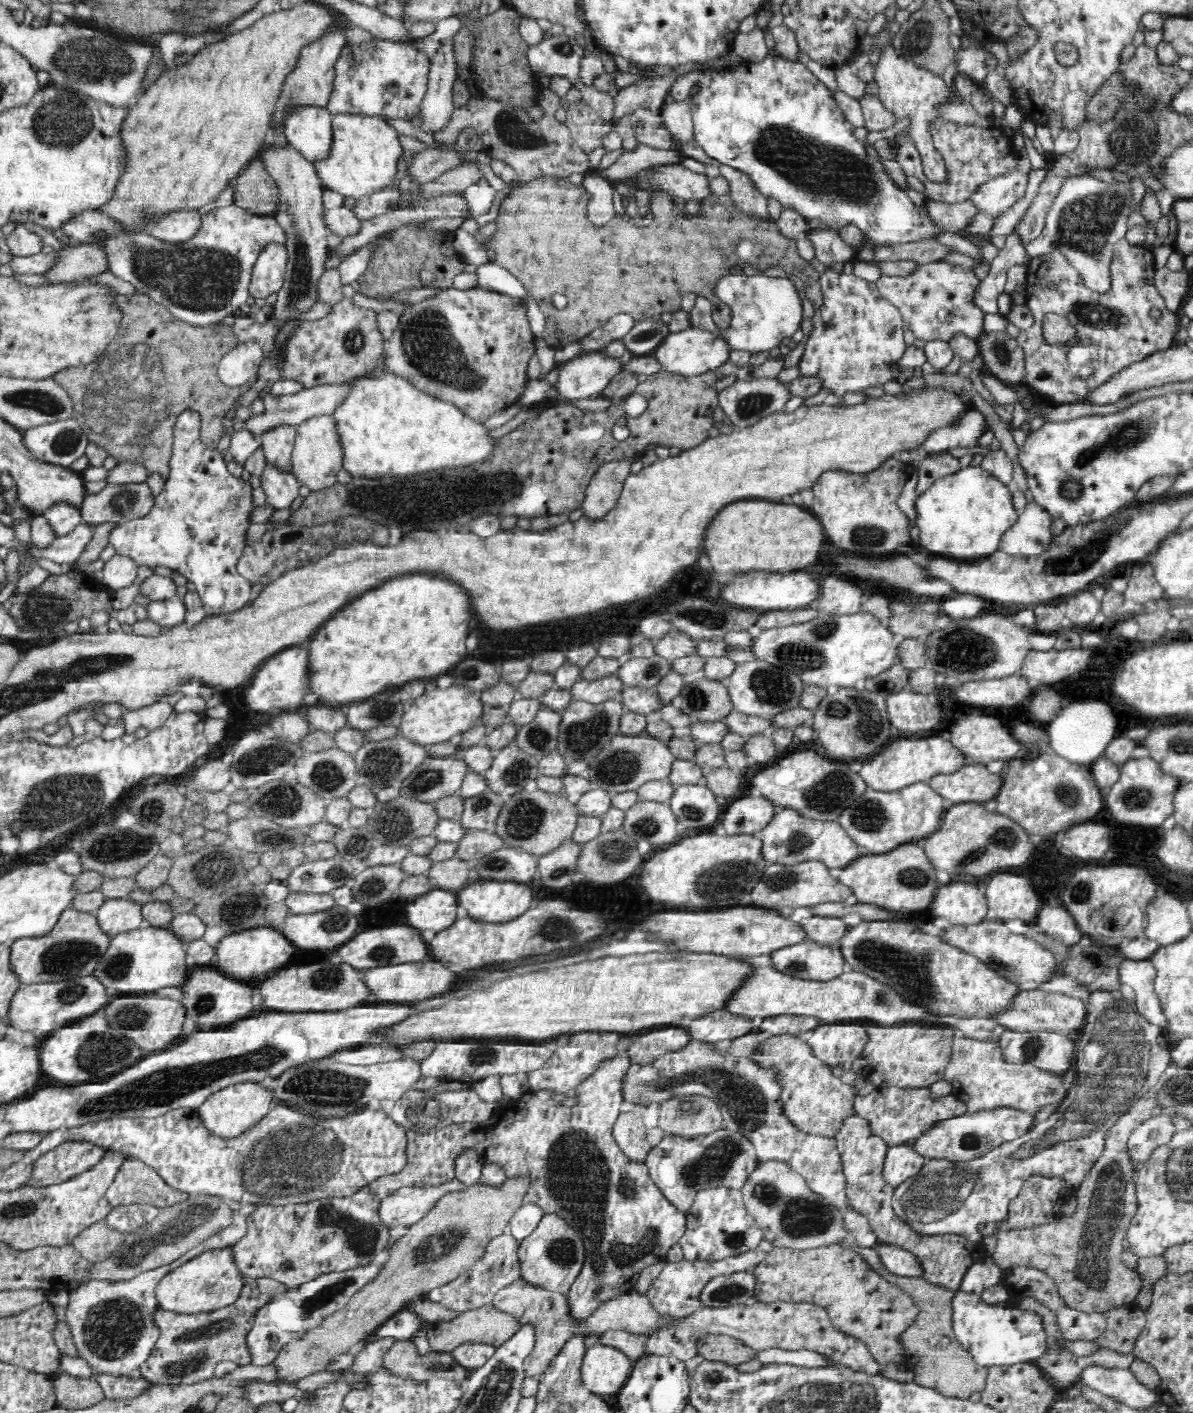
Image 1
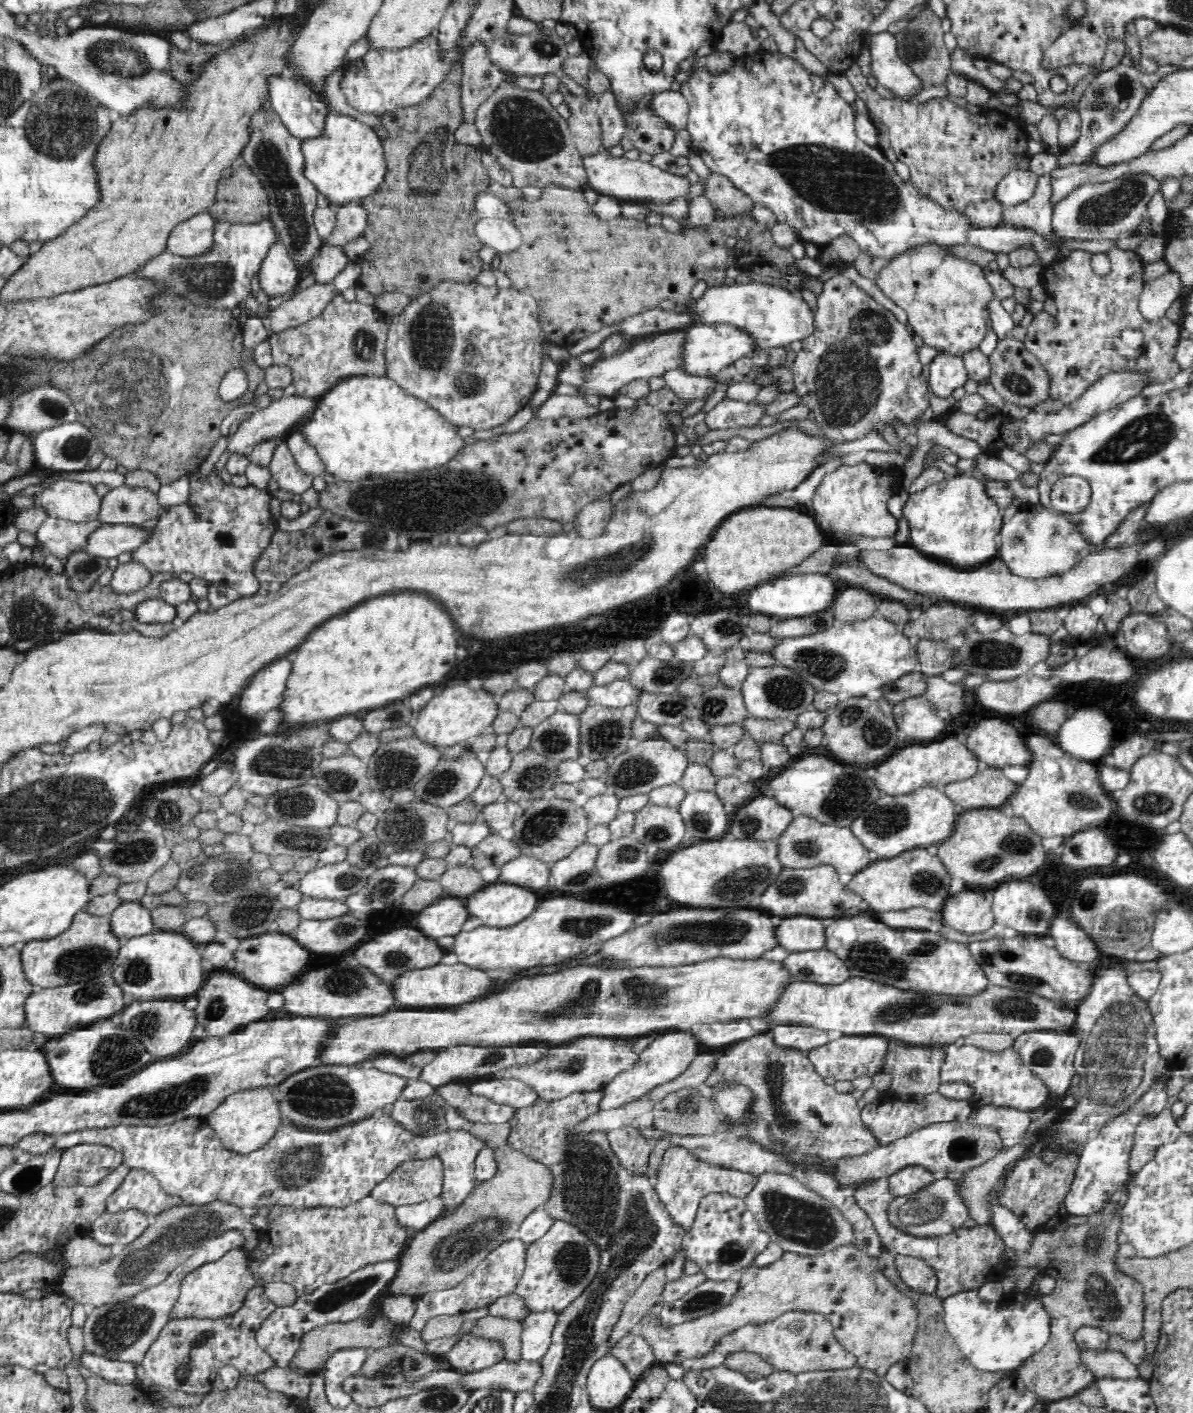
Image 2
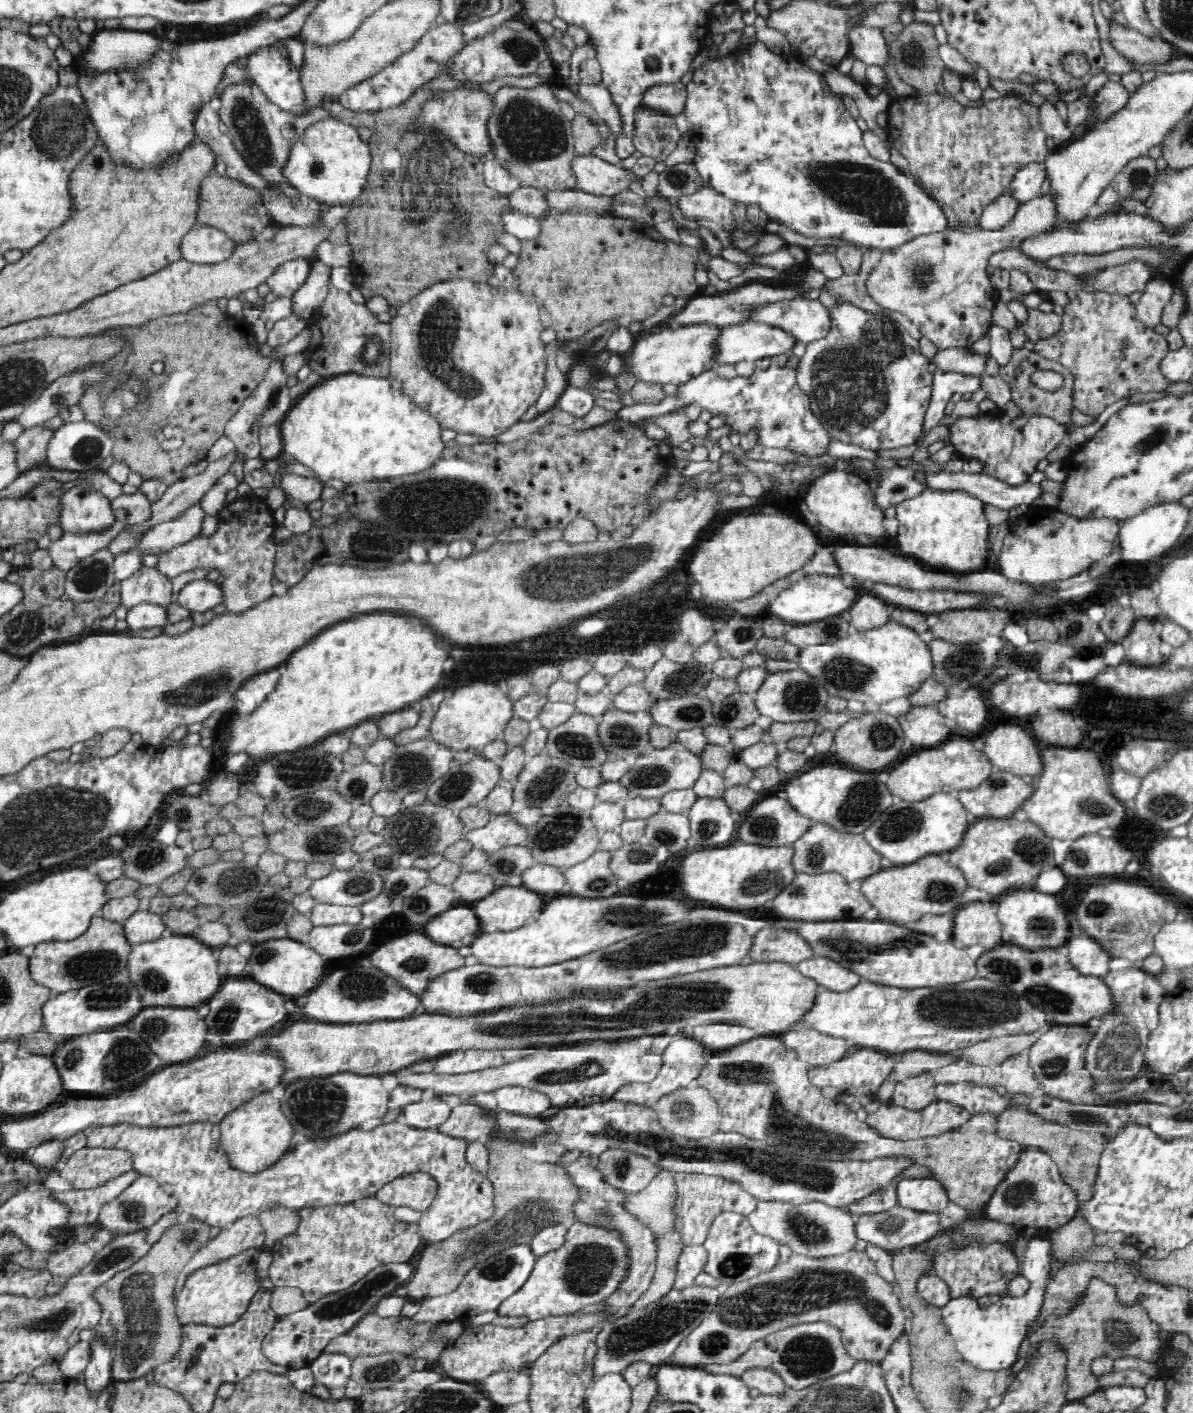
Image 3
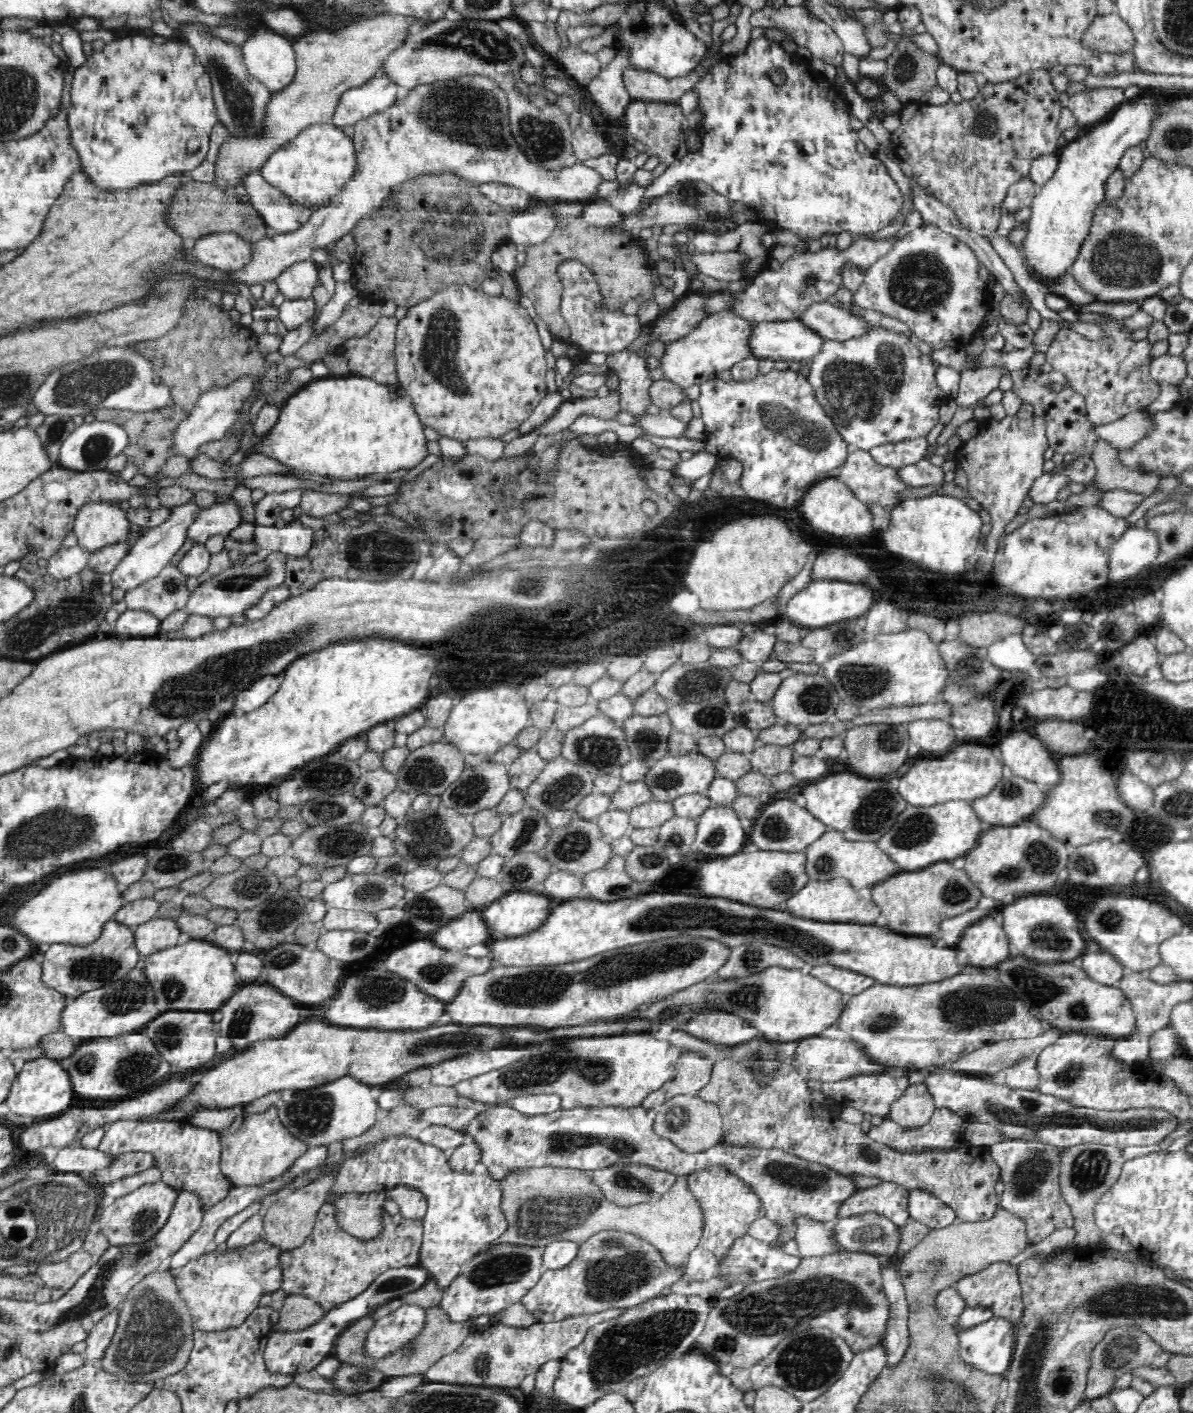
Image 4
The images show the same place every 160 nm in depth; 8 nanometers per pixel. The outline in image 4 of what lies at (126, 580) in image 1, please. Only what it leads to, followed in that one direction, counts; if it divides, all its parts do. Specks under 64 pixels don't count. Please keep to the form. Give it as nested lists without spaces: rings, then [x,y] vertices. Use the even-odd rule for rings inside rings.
[[[168,564],[140,586],[125,591],[124,600],[129,610],[147,610],[162,621],[172,612],[185,609],[190,598],[186,580],[188,577]]]

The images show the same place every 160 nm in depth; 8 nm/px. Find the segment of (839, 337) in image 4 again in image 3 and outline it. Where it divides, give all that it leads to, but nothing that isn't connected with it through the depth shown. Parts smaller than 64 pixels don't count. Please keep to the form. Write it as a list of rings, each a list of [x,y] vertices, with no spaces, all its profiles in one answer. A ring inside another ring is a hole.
[[[805,297],[783,298],[774,302],[754,303],[750,306],[738,306],[745,313],[745,320],[757,322],[789,334],[795,342],[809,343],[822,338],[830,326],[827,308],[819,300],[809,300]]]

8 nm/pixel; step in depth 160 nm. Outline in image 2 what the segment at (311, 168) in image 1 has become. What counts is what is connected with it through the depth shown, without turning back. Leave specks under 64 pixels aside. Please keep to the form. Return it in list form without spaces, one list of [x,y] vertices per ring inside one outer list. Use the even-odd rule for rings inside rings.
[[[274,110],[258,111],[251,126],[253,134],[243,151],[242,158],[260,178],[269,195],[271,208],[269,219],[276,227],[278,241],[283,244],[294,262],[293,267],[296,269],[299,284],[302,278],[311,273],[310,264],[313,263],[325,242],[314,223],[319,191],[305,176],[303,142],[288,133]]]

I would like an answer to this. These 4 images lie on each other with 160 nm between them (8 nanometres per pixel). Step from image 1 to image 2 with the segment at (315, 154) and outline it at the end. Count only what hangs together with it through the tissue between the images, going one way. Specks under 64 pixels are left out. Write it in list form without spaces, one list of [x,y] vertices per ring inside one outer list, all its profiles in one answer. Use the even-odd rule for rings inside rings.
[[[286,75],[272,77],[270,83],[270,104],[275,114],[278,114],[282,125],[288,130],[290,135],[300,141],[314,141],[322,137],[325,132],[326,118],[329,116],[329,109],[318,95],[306,88],[293,77]]]

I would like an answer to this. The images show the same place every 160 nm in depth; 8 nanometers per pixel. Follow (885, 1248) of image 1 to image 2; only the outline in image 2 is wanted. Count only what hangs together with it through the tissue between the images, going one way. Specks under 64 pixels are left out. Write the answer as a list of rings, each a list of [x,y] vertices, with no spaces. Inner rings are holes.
[[[895,1253],[894,1264],[899,1277],[910,1288],[920,1293],[935,1292],[937,1278],[923,1258]]]

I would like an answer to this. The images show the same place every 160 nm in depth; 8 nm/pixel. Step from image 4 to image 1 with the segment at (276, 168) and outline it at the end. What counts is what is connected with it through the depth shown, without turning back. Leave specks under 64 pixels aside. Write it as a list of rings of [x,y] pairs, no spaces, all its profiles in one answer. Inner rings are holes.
[[[338,114],[333,116],[334,145],[328,160],[314,164],[325,190],[354,199],[385,189],[398,172],[402,144],[396,128],[385,117],[368,114]]]

